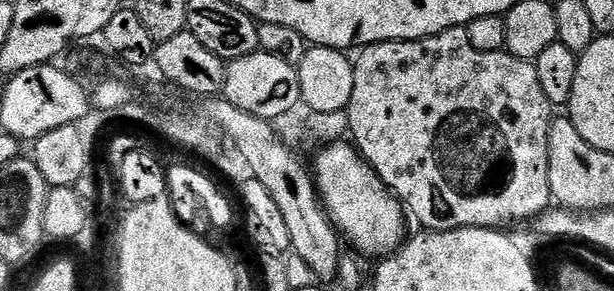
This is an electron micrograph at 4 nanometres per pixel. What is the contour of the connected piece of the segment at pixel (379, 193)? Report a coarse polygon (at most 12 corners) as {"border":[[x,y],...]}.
{"border":[[349,143],[312,177],[330,223],[362,256],[408,236],[403,201]]}

